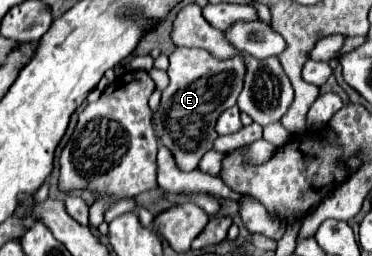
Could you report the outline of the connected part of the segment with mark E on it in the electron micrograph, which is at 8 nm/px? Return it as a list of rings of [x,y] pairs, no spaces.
[[[176,48],[170,54],[170,84],[162,92],[160,124],[156,128],[156,136],[162,140],[164,146],[172,150],[180,170],[190,172],[198,168],[198,160],[208,150],[212,150],[212,142],[218,136],[214,124],[224,110],[236,106],[236,100],[244,84],[244,74],[246,62],[238,56],[230,60],[218,60],[202,48]]]

